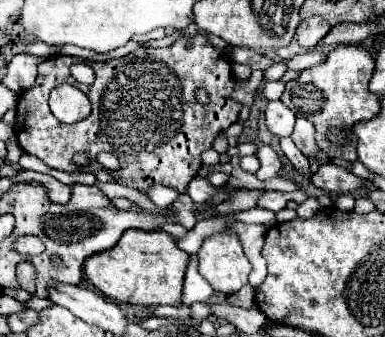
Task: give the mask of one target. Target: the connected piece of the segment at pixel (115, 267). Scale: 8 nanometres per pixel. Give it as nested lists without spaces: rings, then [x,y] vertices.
[[[129,230],[121,240],[101,256],[91,256],[85,262],[85,276],[99,288],[105,296],[135,304],[135,306],[183,306],[183,278],[191,256],[177,246],[177,240],[163,232],[139,232]]]

